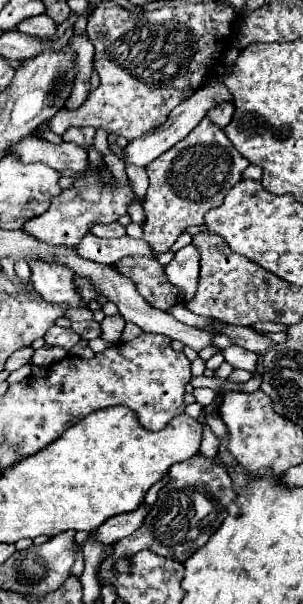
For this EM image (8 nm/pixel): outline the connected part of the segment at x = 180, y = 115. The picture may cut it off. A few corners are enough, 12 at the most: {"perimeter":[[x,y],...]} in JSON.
{"perimeter":[[222,77],[182,101],[160,129],[124,147],[124,163],[146,167],[182,141],[218,101]]}

